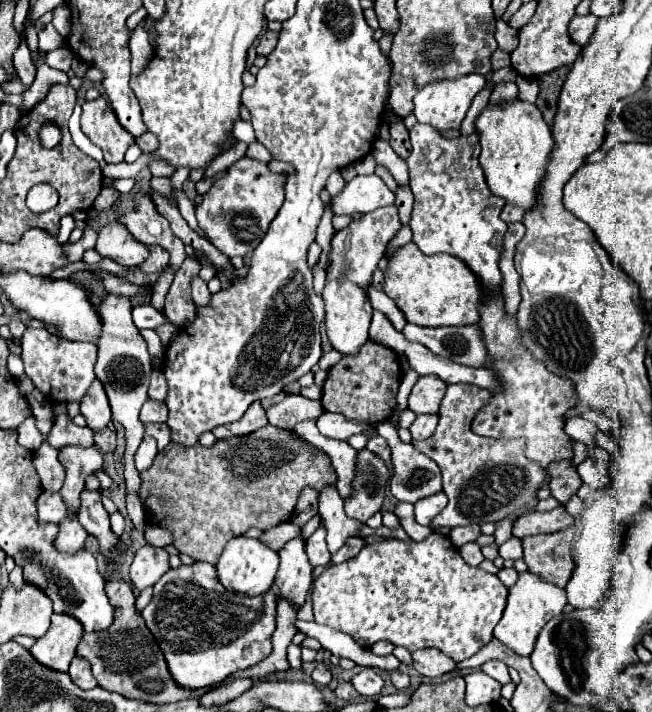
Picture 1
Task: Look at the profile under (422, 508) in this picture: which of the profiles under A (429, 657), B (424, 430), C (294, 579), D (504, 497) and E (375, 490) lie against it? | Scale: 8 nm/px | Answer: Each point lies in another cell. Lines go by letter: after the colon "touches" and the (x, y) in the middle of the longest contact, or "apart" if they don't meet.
A: apart
B: apart
C: apart
D: touches (442, 509)
E: apart

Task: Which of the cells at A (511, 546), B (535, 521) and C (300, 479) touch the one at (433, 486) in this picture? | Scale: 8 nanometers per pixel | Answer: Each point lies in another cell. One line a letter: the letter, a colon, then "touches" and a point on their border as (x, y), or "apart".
A: apart
B: apart
C: apart

